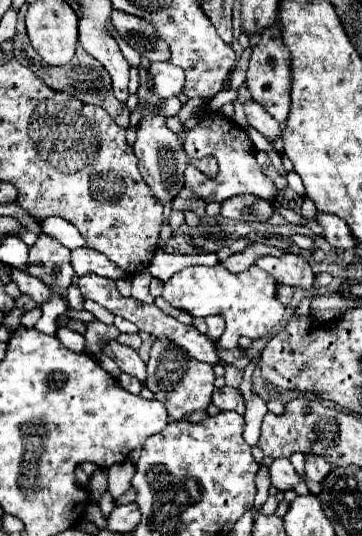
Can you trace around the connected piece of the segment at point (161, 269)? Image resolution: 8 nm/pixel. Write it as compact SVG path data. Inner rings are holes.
M157 249L147 271L161 281L169 281L171 275L175 275L179 269L185 269L191 265L217 265L217 255L215 253L199 253L199 255L179 255L177 253L173 255L173 253L165 253L163 249Z

